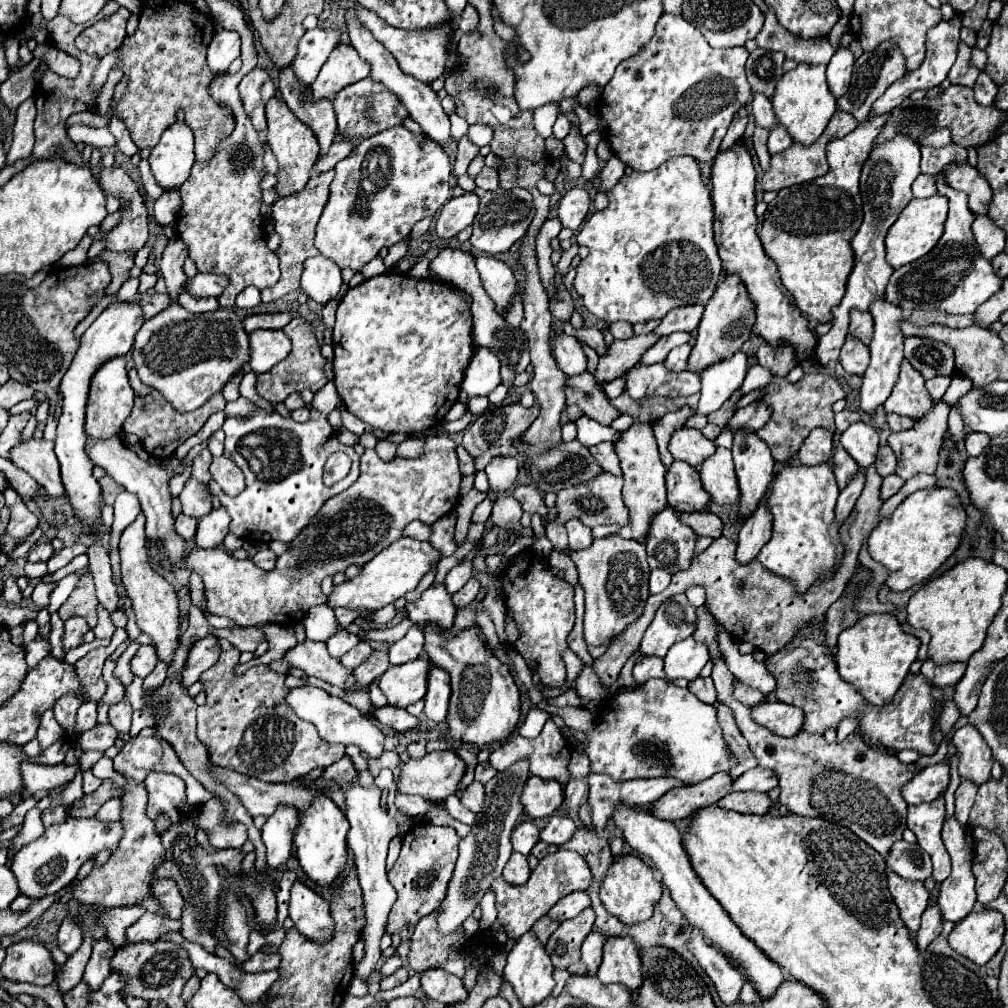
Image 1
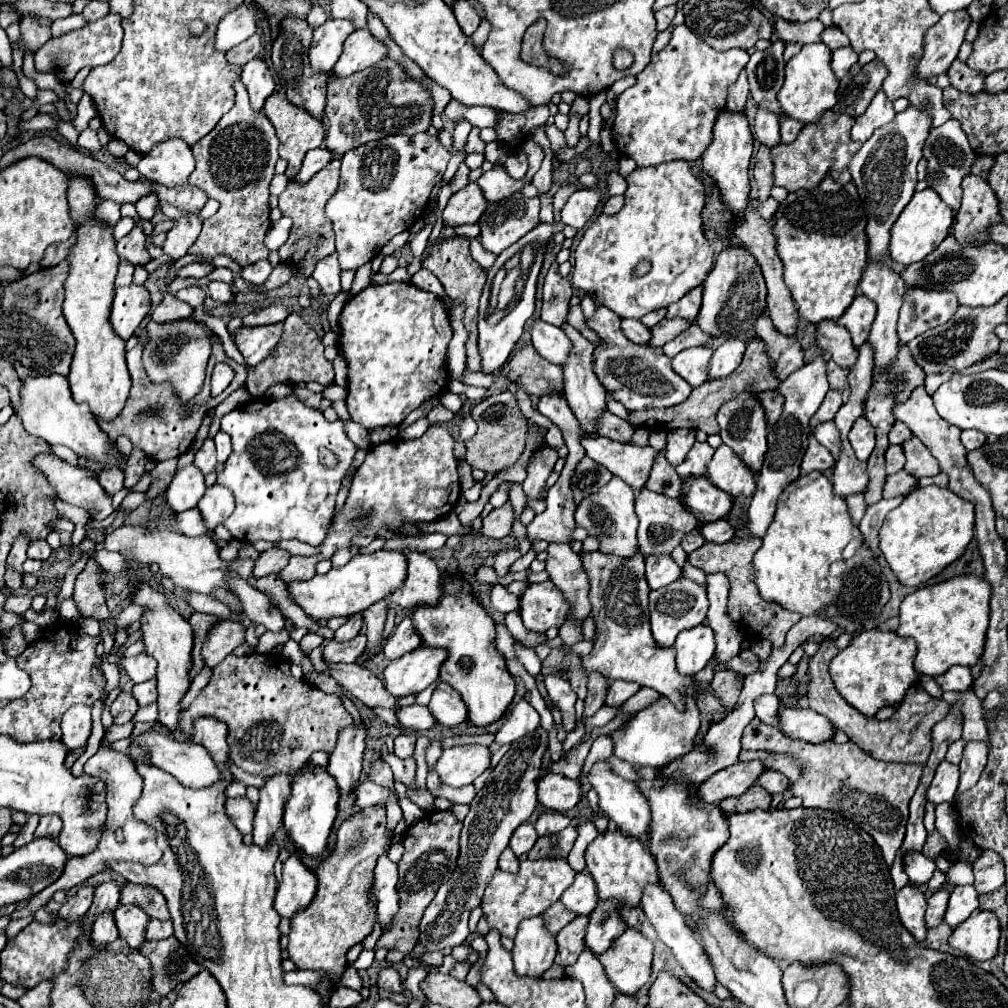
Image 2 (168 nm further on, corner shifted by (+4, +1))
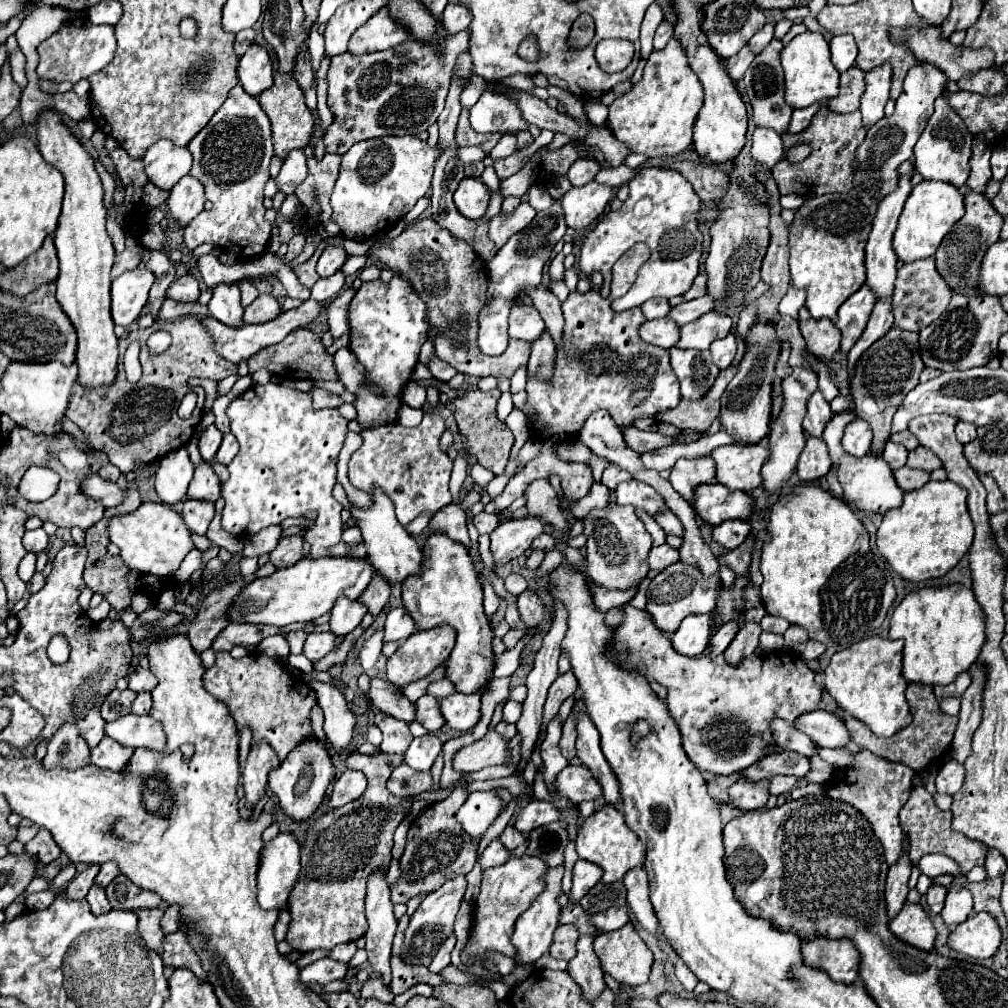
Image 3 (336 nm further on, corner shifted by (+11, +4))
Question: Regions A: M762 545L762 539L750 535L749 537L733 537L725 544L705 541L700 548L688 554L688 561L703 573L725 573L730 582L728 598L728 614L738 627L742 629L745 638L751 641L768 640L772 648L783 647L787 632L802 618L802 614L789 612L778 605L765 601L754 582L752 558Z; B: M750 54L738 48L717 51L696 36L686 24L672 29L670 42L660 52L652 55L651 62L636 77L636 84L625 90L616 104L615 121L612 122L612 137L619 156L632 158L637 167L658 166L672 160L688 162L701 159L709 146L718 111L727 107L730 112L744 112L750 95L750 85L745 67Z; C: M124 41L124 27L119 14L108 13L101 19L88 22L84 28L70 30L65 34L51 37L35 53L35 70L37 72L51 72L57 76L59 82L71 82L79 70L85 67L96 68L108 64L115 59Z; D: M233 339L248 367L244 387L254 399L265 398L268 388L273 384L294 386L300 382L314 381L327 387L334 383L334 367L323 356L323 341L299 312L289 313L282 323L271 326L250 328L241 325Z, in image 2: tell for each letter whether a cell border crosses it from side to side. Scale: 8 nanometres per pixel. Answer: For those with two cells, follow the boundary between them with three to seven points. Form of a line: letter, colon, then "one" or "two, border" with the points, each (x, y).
A: one
B: two, border (743, 70), (727, 88), (724, 106)
C: one
D: two, border (282, 322), (282, 333), (272, 350), (262, 361), (248, 367)

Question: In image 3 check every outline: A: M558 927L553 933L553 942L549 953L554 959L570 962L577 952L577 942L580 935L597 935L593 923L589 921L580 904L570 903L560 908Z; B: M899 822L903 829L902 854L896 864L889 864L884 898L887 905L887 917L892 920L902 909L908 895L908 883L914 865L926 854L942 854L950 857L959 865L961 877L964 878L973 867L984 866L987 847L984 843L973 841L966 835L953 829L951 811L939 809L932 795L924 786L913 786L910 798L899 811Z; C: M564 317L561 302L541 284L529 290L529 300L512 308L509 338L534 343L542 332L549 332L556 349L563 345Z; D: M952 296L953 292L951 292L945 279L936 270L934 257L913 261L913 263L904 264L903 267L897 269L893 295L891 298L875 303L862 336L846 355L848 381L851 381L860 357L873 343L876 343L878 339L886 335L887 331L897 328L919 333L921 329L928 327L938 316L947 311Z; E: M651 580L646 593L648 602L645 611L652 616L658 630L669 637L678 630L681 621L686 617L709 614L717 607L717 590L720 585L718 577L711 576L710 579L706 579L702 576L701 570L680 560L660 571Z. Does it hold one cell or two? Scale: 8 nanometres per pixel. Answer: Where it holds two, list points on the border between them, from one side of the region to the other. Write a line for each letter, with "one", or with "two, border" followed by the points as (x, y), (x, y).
A: two, border (559, 924), (573, 924), (581, 934)
B: two, border (903, 832), (906, 833), (909, 839), (908, 858), (914, 864)
C: two, border (530, 300), (545, 326), (545, 331)
D: two, border (891, 298), (892, 313), (893, 327)
E: one

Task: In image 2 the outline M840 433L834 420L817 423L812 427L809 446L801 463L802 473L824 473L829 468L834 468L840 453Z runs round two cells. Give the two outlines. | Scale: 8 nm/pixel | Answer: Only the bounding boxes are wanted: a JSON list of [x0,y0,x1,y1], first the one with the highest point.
[[812,420,840,459],[801,434,836,474]]

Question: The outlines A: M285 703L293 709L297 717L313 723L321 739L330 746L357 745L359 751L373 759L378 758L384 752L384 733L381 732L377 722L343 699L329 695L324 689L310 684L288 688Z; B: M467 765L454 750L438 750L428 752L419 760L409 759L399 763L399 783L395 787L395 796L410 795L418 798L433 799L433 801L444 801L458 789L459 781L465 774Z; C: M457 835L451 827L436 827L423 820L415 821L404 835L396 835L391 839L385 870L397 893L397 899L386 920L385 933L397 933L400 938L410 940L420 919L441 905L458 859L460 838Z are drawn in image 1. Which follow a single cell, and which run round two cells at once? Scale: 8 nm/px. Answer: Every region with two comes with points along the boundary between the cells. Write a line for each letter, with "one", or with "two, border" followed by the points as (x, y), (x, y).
A: one
B: one
C: two, border (402, 835), (402, 844), (398, 857), (387, 872)

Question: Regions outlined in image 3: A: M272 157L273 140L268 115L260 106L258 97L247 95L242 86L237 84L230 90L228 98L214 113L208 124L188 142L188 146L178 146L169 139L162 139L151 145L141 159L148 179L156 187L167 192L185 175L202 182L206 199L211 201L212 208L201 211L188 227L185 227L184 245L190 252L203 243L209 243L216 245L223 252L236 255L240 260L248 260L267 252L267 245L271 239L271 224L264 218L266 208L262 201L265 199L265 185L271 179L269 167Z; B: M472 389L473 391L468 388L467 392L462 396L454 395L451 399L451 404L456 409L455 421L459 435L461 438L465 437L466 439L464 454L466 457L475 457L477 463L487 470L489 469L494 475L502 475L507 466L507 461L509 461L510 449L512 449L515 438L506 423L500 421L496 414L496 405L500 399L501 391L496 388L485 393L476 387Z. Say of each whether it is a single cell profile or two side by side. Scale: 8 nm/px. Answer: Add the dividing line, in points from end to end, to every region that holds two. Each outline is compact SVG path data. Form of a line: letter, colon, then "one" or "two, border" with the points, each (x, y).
A: two, border (187, 146), (186, 148), (192, 158), (188, 171), (189, 174)
B: one

